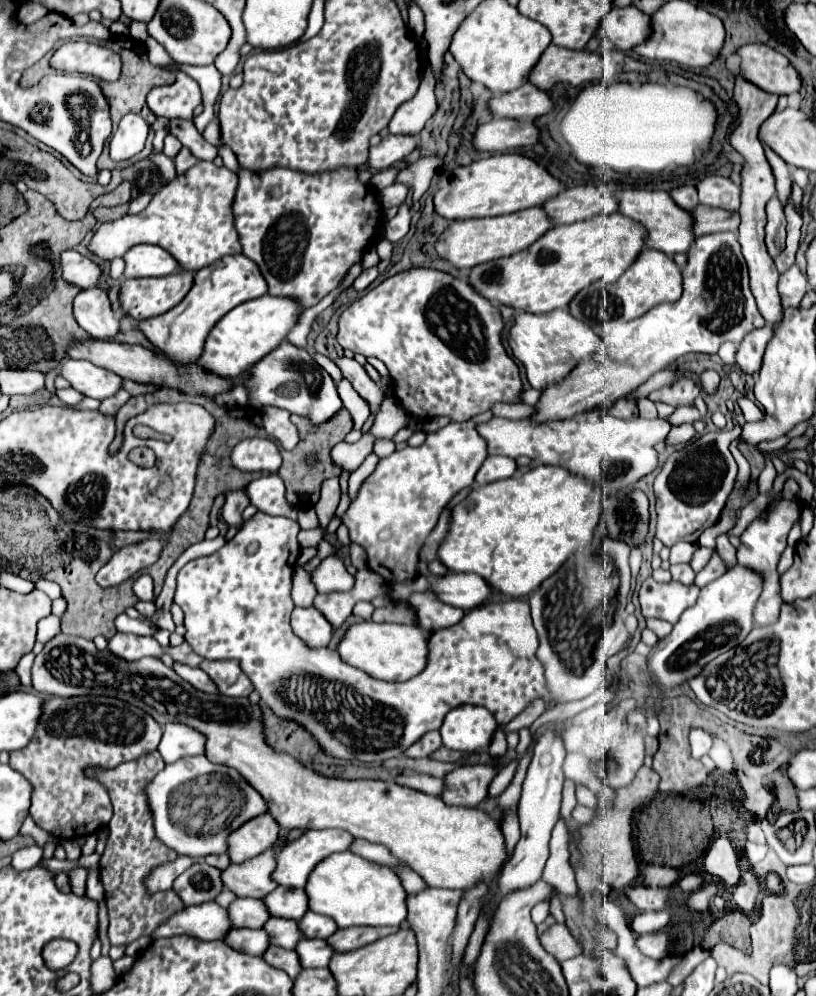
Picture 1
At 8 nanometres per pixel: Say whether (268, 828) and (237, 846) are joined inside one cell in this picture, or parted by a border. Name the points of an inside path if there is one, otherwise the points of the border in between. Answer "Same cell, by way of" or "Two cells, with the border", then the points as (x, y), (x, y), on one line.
Same cell, by way of (258, 846)

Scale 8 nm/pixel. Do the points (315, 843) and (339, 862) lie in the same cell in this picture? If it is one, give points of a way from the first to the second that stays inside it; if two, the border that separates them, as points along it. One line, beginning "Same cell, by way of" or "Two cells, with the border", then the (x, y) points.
Two cells, with the border (304, 885), (307, 885), (308, 875), (313, 873), (313, 870), (315, 870), (316, 865), (320, 864), (320, 861), (332, 856), (334, 853), (349, 850)

